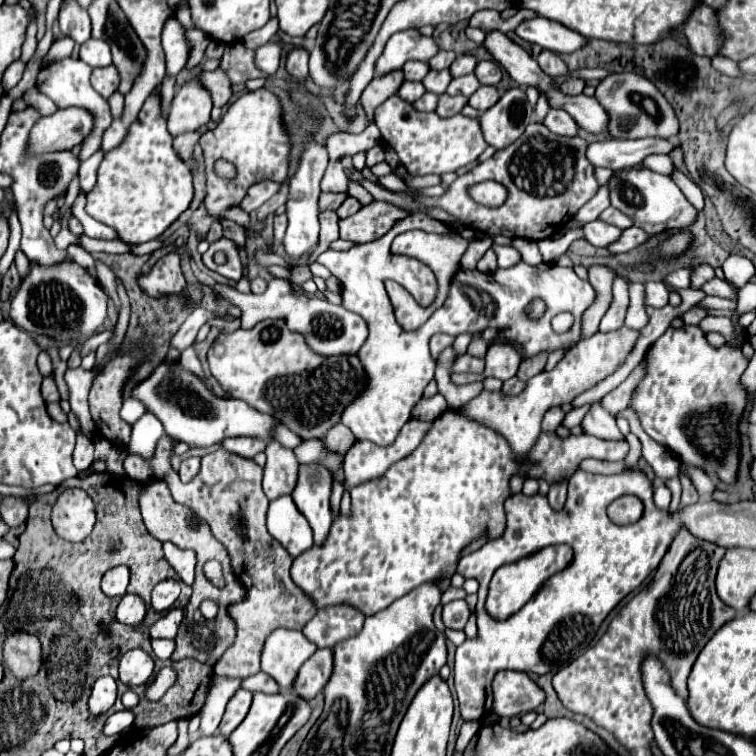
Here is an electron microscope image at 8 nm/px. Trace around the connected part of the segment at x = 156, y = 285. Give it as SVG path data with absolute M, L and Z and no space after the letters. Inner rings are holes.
M179 237L174 242L173 253L163 257L155 267L151 267L149 273L139 273L137 281L141 289L148 295L154 297L154 291L159 293L169 293L179 296L185 289L185 277L181 271L181 259L178 250L183 245L183 239Z

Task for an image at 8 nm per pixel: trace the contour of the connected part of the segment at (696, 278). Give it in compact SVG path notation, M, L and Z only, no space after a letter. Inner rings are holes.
M699 265L699 267L695 267L695 271L693 271L693 275L691 275L691 287L693 287L693 289L699 289L703 283L711 281L713 277L715 277L713 267L709 267L709 265Z

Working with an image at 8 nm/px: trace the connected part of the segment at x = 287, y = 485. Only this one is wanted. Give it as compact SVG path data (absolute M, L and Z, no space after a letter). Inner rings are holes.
M269 443L265 449L267 465L263 477L263 491L273 501L281 495L291 495L293 487L297 485L297 471L299 463L291 449L285 449L279 443Z

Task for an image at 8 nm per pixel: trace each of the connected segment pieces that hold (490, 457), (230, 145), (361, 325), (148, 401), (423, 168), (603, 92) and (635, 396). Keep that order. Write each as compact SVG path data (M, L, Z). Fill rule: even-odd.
M445 409L433 423L431 423L431 431L425 433L421 445L411 453L407 455L405 459L393 463L393 467L389 467L389 471L385 471L383 477L377 477L377 479L371 479L371 481L365 481L357 487L351 489L351 515L345 517L341 513L339 519L333 519L333 525L331 525L331 531L329 531L329 539L323 547L317 547L313 545L309 551L305 551L303 555L299 555L295 561L293 561L293 567L291 567L291 577L293 581L315 601L317 607L325 607L325 605L333 605L333 603L349 603L357 609L361 609L365 615L373 615L381 609L387 609L395 599L407 595L409 591L413 591L415 587L423 585L423 583L437 583L441 591L445 591L449 585L451 585L451 577L455 573L455 567L457 567L457 561L461 559L461 551L463 547L467 547L471 541L479 539L479 537L487 537L489 541L491 539L497 539L505 533L506 516L505 509L503 509L503 503L507 497L511 497L511 491L509 491L509 481L513 475L517 475L521 471L521 467L527 463L531 465L527 471L525 471L525 479L545 479L549 485L553 483L561 483L561 481L567 481L577 469L579 469L579 463L583 459L601 459L601 461L621 461L625 459L629 451L629 445L625 441L605 441L605 439L599 439L599 437L593 437L593 435L569 435L569 437L559 437L555 431L541 431L537 443L531 447L531 451L523 457L515 455L507 443L507 439L503 435L499 435L497 431L493 431L491 427L485 427L485 423L477 423L475 419L469 419L465 417L459 409Z
M265 87L247 91L241 95L235 103L229 105L227 113L221 117L217 127L213 131L207 131L201 137L201 147L205 153L207 163L207 199L205 207L209 215L225 217L233 223L249 223L249 215L239 209L241 199L245 197L247 189L263 179L271 179L277 183L283 183L287 179L287 167L289 167L289 151L291 151L291 139L289 131L283 125L283 107L279 103L279 97ZM217 159L225 159L235 165L237 175L233 179L217 179L213 177L213 163Z
M273 279L267 285L267 291L263 295L253 295L253 293L239 293L233 285L223 285L215 283L211 287L213 295L217 299L225 299L231 305L241 309L241 329L251 329L263 319L283 319L287 321L287 327L291 331L299 331L305 335L309 347L313 347L321 355L347 355L347 353L357 353L369 331L365 321L347 311L345 307L337 307L325 299L309 299L307 295L297 293L287 279Z
M161 363L147 381L139 383L133 389L133 397L141 399L147 411L155 413L161 419L167 435L189 443L191 449L221 443L225 437L259 437L269 443L271 431L277 425L273 417L255 411L245 401L217 397L201 379L185 371L181 363Z
M397 95L389 97L375 109L375 125L379 127L381 137L393 145L401 163L411 175L441 175L457 171L459 167L475 161L487 149L477 119L469 119L461 113L449 119L443 119L437 113L419 113Z
M613 73L605 77L597 91L595 99L605 107L609 115L608 134L617 139L643 139L643 137L663 137L671 139L677 135L677 115L669 101L657 91L657 87L639 73Z
M683 325L679 329L669 327L647 351L645 367L645 377L633 389L629 403L639 417L643 431L653 441L673 451L681 461L705 469L709 475L719 477L725 483L733 483L739 467L737 423L747 403L747 393L739 383L739 377L747 369L747 359L743 357L741 349L731 349L727 345L713 349L707 343L705 333L695 325Z

